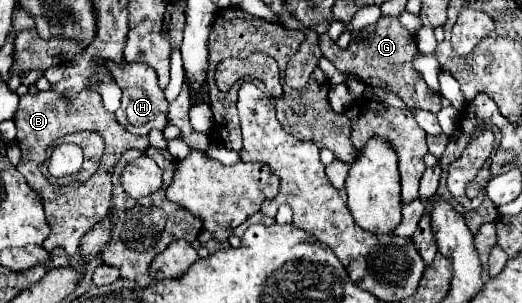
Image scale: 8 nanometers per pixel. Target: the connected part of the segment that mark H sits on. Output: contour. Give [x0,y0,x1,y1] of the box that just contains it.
[106,61,170,135]

